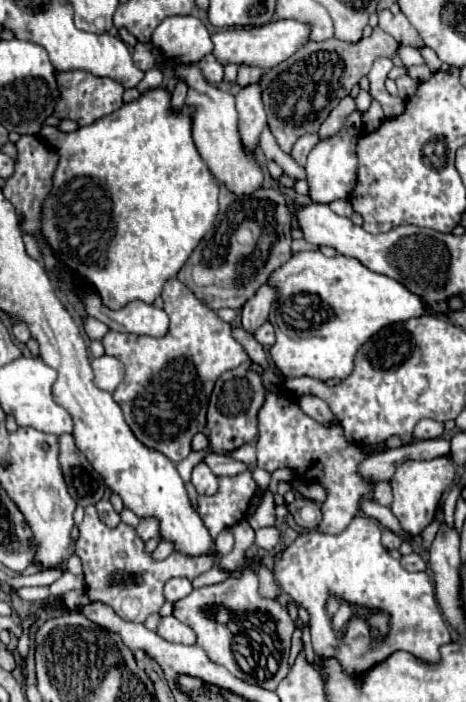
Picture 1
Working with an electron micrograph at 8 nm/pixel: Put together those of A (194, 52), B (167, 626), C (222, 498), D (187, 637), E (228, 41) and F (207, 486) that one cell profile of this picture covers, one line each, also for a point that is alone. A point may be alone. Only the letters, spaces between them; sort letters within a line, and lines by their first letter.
A
B D
C
E
F

